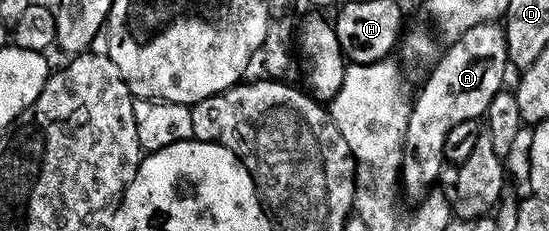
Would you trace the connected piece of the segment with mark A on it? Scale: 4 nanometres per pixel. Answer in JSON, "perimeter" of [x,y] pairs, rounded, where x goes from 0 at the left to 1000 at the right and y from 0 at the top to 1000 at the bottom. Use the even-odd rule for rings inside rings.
{"perimeter":[[[878,100],[869,126],[854,126],[847,160],[820,190],[812,208],[807,260],[785,307],[770,398],[752,429],[749,502],[745,506],[745,558],[738,576],[738,628],[734,632],[734,736],[730,745],[730,827],[736,848],[763,870],[787,823],[785,810],[800,775],[800,753],[811,727],[811,606],[818,576],[832,558],[856,515],[878,519],[887,494],[891,455],[898,455],[898,420],[918,390],[916,338],[927,312],[927,260],[923,247],[923,143],[909,100]]]}

